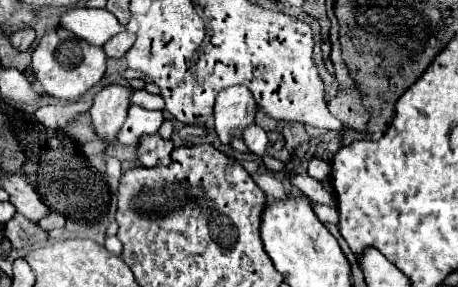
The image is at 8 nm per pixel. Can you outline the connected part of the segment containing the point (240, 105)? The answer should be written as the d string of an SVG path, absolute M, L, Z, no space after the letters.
M226 87L216 95L216 107L214 107L214 119L216 119L216 133L220 135L222 143L230 143L230 137L242 137L242 129L254 123L256 103L252 99L252 93L242 87Z

